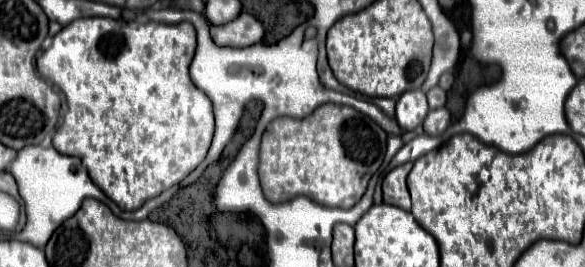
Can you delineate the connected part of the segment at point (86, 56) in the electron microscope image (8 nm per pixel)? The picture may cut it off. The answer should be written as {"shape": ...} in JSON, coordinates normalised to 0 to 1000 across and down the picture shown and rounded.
{"shape":[[[138,64],[111,94],[94,139],[84,184],[74,191],[74,206],[63,221],[63,266],[70,273],[74,296],[101,326],[111,363],[115,363],[115,423],[108,438],[108,461],[97,476],[91,506],[91,551],[108,573],[108,581],[128,581],[142,603],[152,663],[159,685],[210,790],[231,790],[238,783],[251,745],[268,738],[275,715],[303,693],[309,670],[316,670],[354,581],[354,558],[361,543],[364,513],[364,408],[357,363],[340,341],[330,303],[323,296],[323,236],[333,199],[333,109],[326,86],[303,86],[303,94],[282,94],[268,79],[251,79],[251,86],[234,86],[234,79],[210,79],[210,71],[190,71],[190,64]]]}

